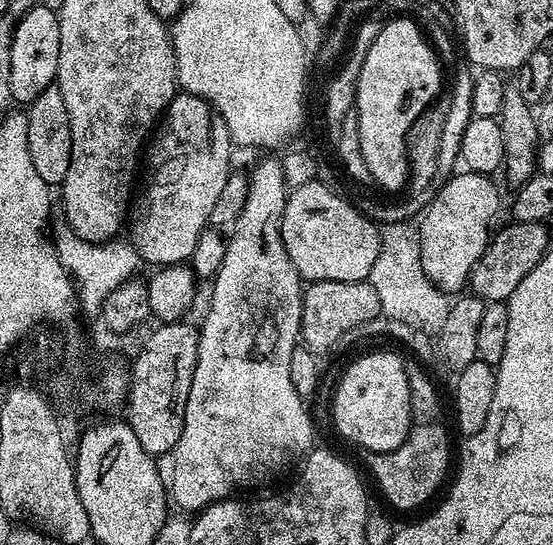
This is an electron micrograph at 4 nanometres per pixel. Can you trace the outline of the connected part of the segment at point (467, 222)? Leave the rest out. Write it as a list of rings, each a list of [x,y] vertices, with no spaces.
[[[455,172],[432,199],[419,224],[420,263],[431,284],[446,295],[454,295],[467,284],[472,267],[490,244],[490,224],[498,213],[498,189],[485,173]]]

